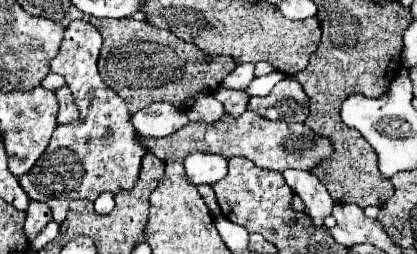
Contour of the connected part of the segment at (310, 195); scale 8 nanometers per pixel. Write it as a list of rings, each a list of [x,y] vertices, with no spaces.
[[[284,170],[284,180],[304,200],[304,214],[312,220],[314,228],[324,226],[324,218],[332,214],[332,198],[326,186],[308,170]]]

